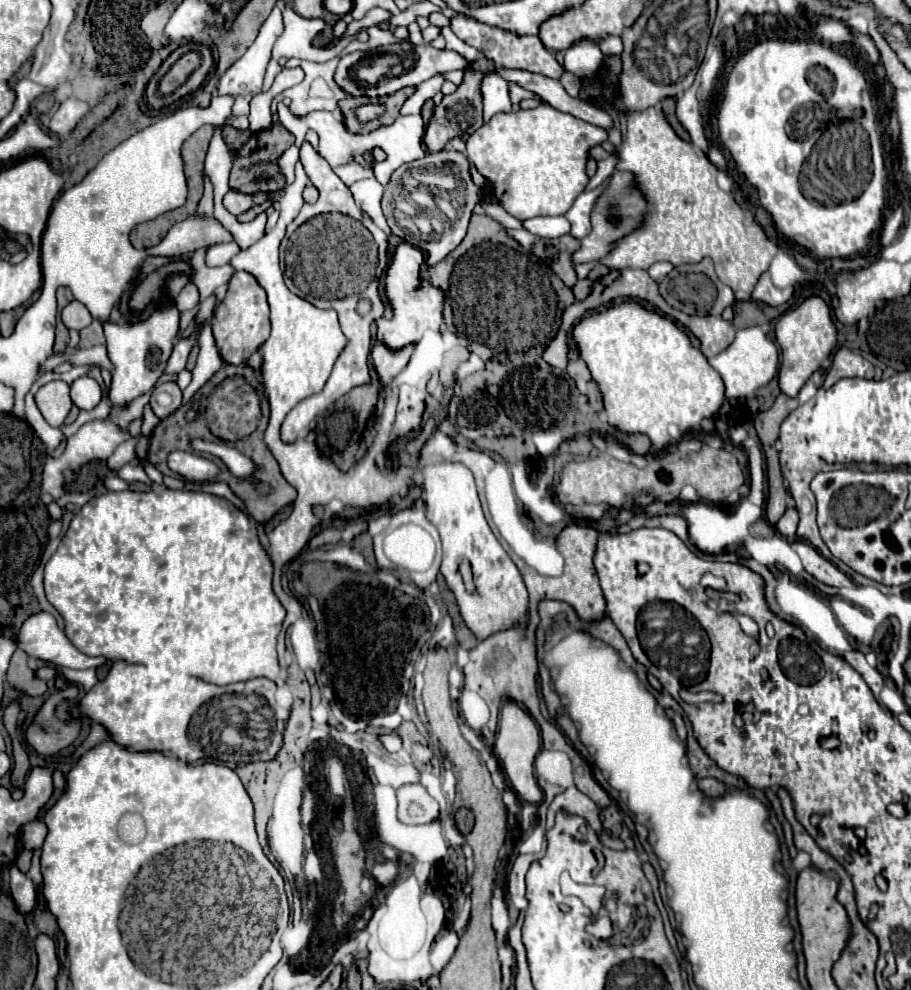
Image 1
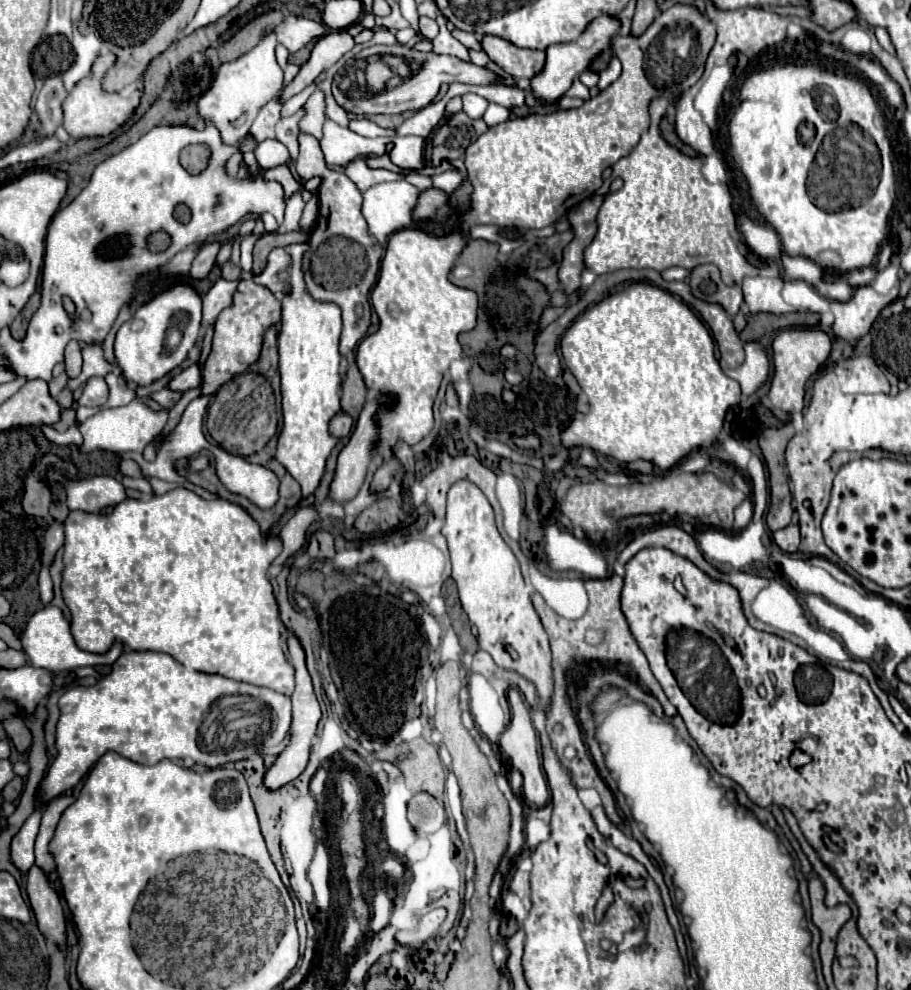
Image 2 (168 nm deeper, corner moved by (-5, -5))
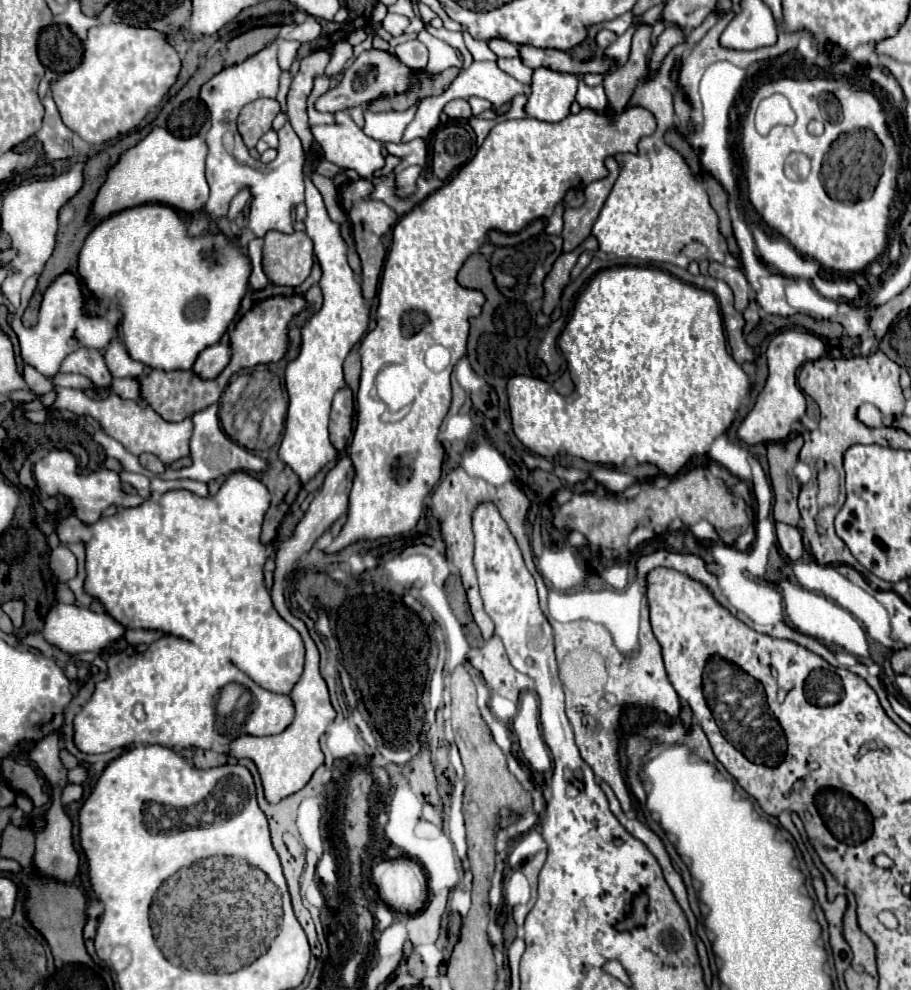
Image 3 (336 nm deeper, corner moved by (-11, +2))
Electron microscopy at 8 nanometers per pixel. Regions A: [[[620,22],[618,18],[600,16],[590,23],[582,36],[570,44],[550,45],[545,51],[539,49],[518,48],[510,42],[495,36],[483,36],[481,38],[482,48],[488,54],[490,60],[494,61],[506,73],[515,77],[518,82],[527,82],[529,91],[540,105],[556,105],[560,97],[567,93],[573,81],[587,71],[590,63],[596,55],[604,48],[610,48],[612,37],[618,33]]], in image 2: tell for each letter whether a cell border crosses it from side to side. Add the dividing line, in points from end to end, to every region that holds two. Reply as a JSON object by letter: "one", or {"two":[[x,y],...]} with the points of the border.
{"A":{"two":[[545,51],[544,63],[541,69],[527,82]]}}

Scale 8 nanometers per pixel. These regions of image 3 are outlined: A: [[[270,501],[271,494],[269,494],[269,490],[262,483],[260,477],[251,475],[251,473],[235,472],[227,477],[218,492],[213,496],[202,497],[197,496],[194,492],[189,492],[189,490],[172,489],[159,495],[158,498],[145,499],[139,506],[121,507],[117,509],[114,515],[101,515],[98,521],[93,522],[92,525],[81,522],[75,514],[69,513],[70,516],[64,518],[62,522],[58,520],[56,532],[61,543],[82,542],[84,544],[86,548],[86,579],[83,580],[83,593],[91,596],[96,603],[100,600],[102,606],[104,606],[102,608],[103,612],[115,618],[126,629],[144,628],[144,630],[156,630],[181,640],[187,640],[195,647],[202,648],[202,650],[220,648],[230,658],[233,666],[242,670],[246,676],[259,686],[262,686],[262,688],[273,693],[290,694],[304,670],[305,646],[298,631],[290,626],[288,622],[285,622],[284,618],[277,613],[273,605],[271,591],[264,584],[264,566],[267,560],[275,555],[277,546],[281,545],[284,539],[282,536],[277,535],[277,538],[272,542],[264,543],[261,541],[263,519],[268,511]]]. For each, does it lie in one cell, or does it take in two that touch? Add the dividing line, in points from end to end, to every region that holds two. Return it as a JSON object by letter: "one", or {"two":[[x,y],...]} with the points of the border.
{"A":"one"}

